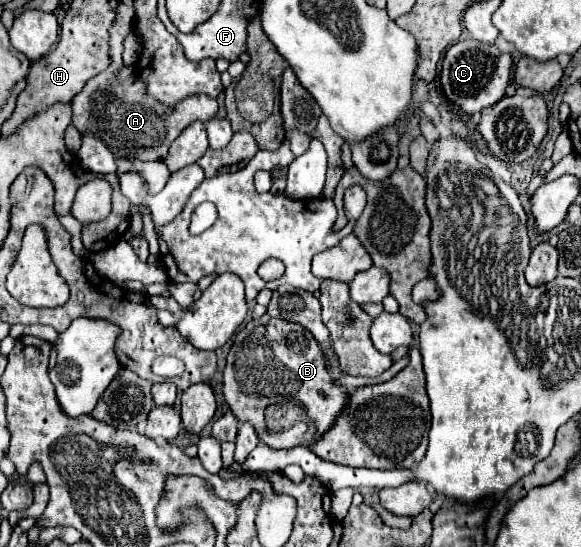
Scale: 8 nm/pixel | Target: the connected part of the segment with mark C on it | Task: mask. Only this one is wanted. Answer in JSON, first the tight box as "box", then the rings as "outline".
{"box":[440,37,512,115],"outline":[[[466,37],[446,49],[440,83],[444,95],[452,105],[456,105],[466,115],[474,115],[484,107],[498,103],[504,97],[506,87],[510,83],[510,71],[512,71],[512,57],[508,53],[500,53],[496,45],[488,45],[484,41]]]}

